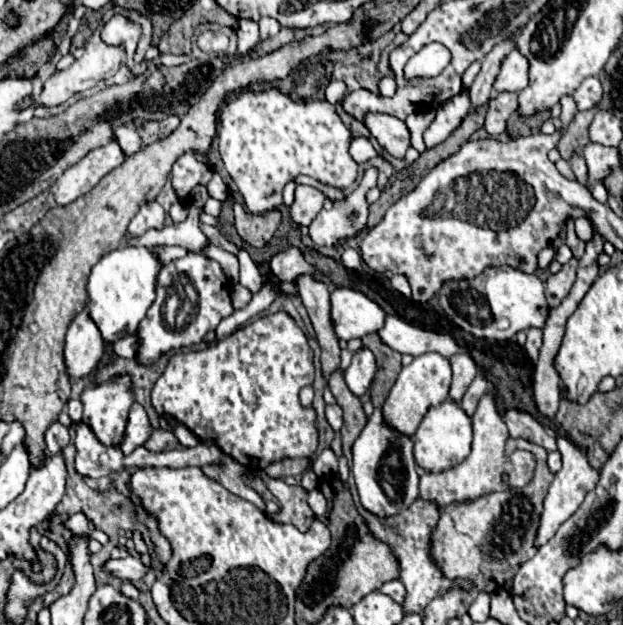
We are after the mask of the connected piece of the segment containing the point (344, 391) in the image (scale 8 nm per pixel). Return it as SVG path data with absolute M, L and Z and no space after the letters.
M334 372L328 380L328 386L338 402L338 406L344 410L344 424L342 424L342 448L344 448L344 456L350 460L352 458L352 444L354 440L360 436L362 428L366 426L368 418L364 414L364 408L362 408L362 402L350 394L346 382L344 382L344 376L342 372Z

